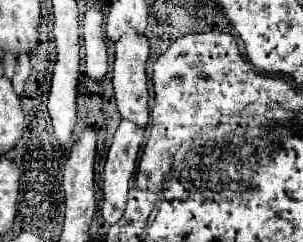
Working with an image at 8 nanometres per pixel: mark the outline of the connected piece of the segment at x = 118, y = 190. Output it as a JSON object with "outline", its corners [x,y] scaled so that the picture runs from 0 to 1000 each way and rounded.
{"outline":[[[403,500],[383,558],[376,558],[376,583],[363,599],[363,624],[356,624],[356,649],[350,649],[350,682],[343,682],[343,723],[337,723],[337,789],[343,789],[343,822],[337,822],[337,897],[350,921],[376,930],[403,880],[409,880],[409,855],[416,855],[416,814],[422,814],[422,773],[436,756],[436,731],[442,731],[442,690],[449,690],[449,649],[455,649],[455,624],[469,607],[469,583],[475,583],[475,533],[442,517],[436,500]]]}

